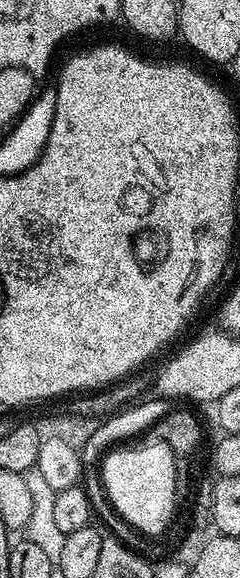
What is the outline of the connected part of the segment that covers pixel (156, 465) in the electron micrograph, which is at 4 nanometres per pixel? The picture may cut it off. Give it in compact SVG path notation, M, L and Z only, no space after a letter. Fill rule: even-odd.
M150 438L147 444L137 444L106 453L100 465L102 484L115 512L128 518L145 536L158 538L174 516L177 463L172 450L162 440Z

